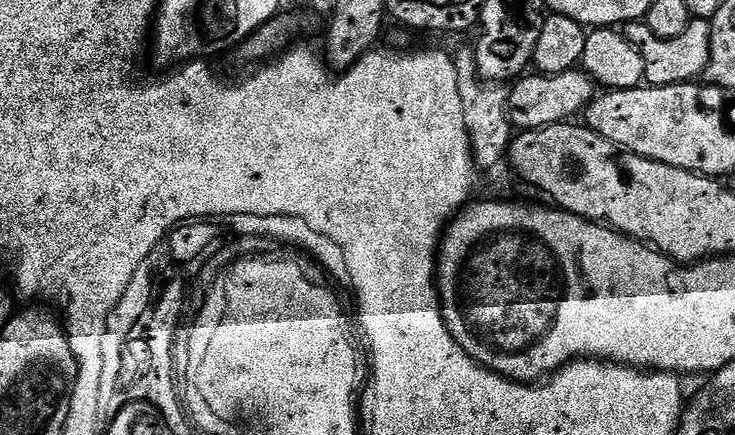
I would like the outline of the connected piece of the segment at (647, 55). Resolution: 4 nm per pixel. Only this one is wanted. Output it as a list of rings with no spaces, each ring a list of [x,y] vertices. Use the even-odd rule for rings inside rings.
[[[694,18],[690,26],[686,26],[682,34],[678,34],[678,38],[658,38],[658,34],[654,34],[654,30],[650,30],[650,26],[646,26],[643,20],[634,20],[623,25],[622,33],[630,46],[642,56],[644,80],[651,87],[696,82],[707,73],[712,33],[711,23],[707,19]]]

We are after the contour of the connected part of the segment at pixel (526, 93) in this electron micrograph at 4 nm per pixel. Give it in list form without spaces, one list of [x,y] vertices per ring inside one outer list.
[[[573,70],[553,76],[528,75],[521,75],[511,85],[508,94],[508,118],[513,129],[516,130],[542,129],[550,127],[551,124],[571,121],[583,113],[598,92],[593,78],[583,70]]]

